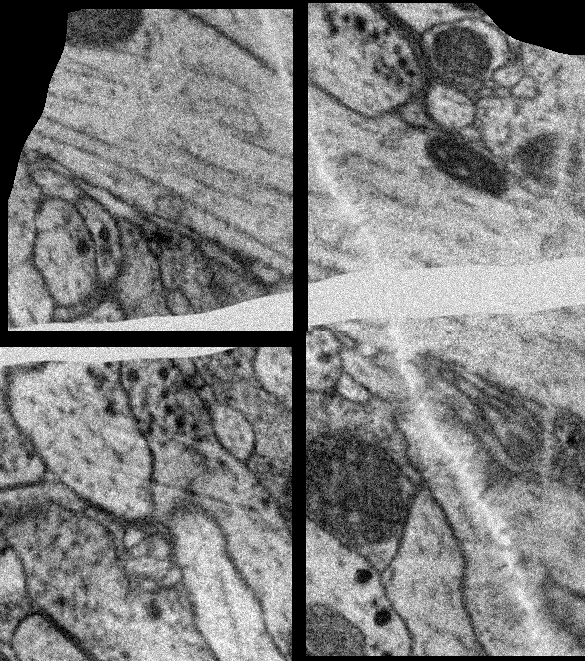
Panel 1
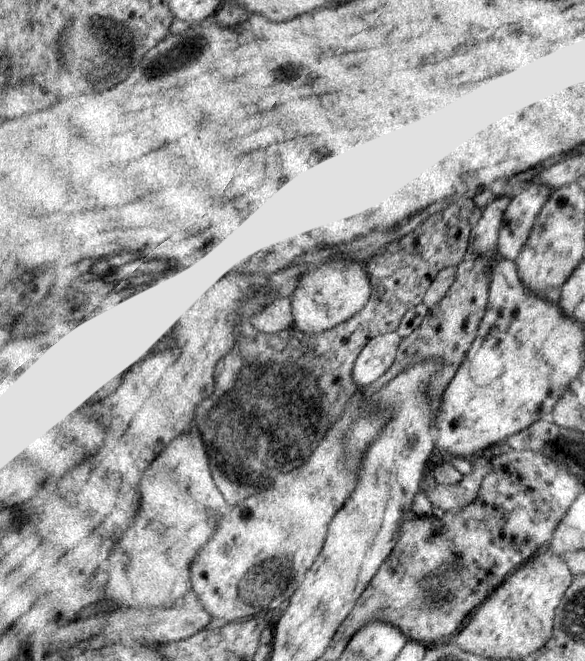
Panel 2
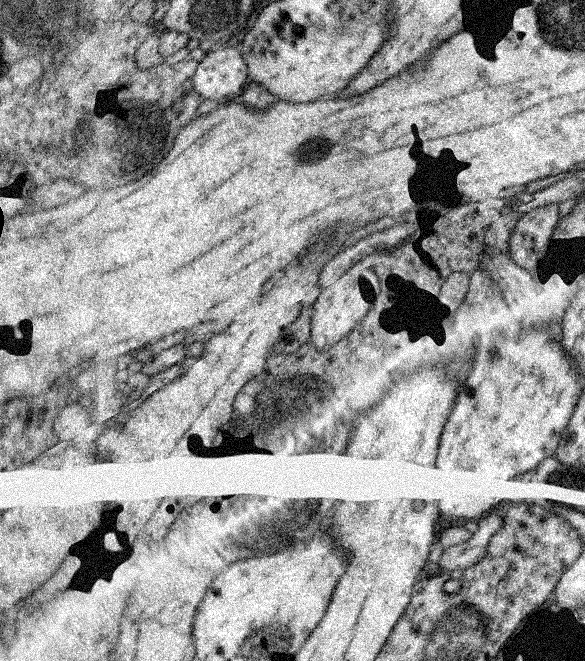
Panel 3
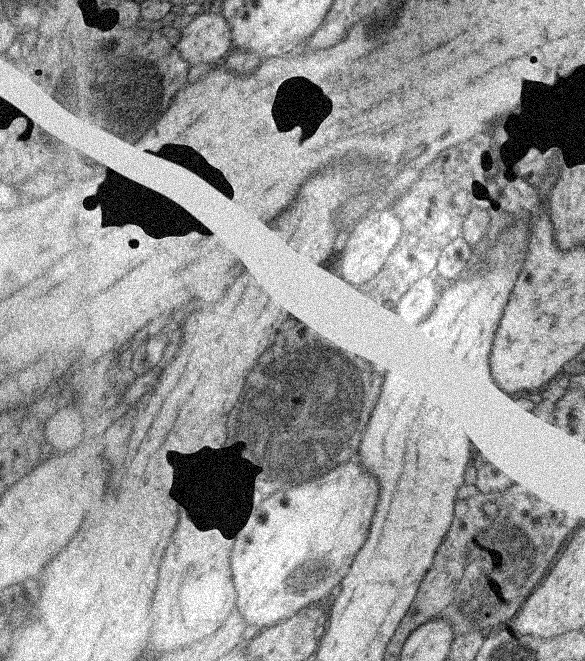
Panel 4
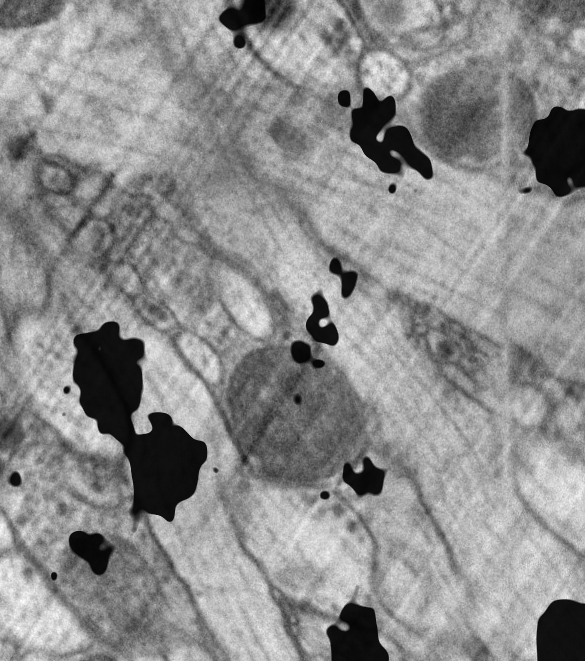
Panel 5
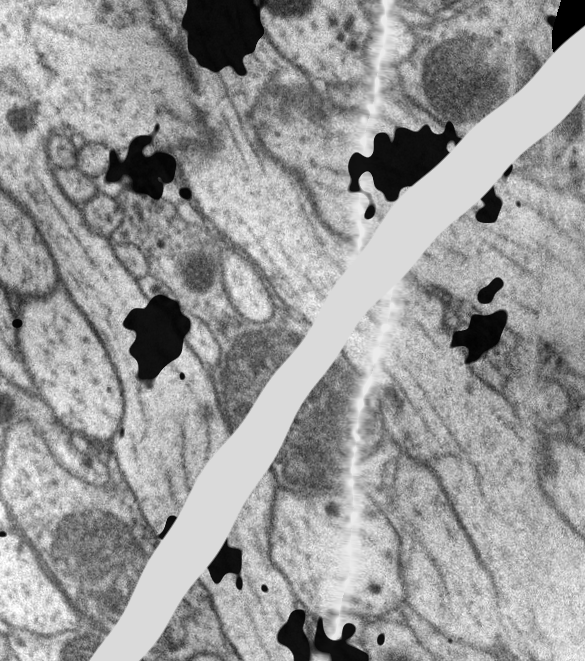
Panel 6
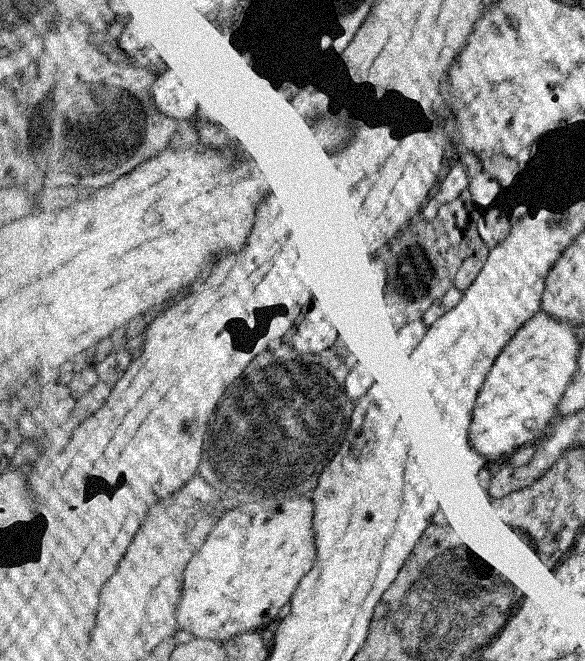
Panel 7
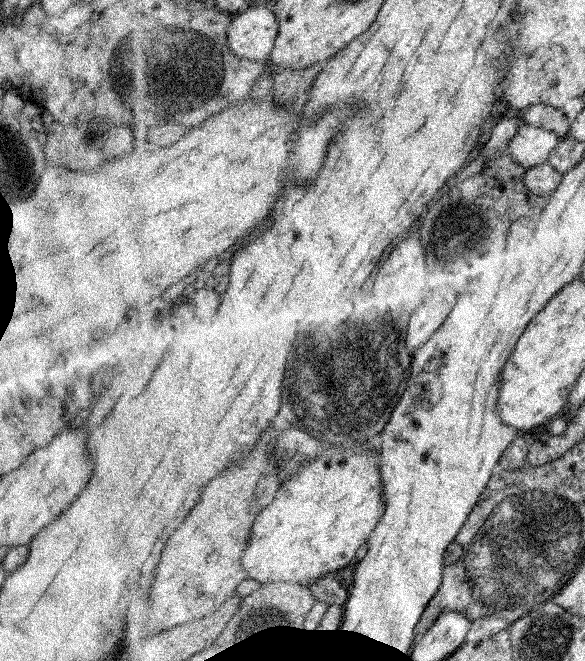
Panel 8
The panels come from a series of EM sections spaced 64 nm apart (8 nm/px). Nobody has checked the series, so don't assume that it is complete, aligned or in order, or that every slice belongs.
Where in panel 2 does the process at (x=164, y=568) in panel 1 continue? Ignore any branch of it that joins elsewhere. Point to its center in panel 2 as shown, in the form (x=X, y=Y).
(x=451, y=498)

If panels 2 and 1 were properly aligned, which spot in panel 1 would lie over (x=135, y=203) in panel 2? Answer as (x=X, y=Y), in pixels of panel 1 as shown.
(x=489, y=335)

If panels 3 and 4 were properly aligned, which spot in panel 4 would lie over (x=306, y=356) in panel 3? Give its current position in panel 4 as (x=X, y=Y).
(x=308, y=334)

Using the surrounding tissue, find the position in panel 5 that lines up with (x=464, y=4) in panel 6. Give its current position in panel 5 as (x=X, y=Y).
(x=456, y=38)

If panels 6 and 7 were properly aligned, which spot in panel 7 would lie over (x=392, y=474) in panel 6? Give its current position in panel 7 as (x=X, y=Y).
(x=188, y=503)

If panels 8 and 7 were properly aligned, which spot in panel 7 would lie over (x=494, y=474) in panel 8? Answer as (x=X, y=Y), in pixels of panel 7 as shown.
(x=427, y=529)

